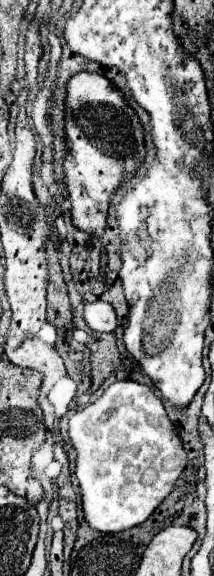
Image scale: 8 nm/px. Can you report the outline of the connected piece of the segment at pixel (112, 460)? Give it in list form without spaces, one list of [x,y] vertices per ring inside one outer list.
[[[130,379],[112,383],[94,403],[74,413],[68,421],[68,435],[76,451],[74,475],[80,483],[84,519],[100,533],[118,533],[144,523],[172,491],[176,479],[186,467],[186,451],[182,449],[176,429],[166,417],[160,397],[156,397],[150,387]]]

